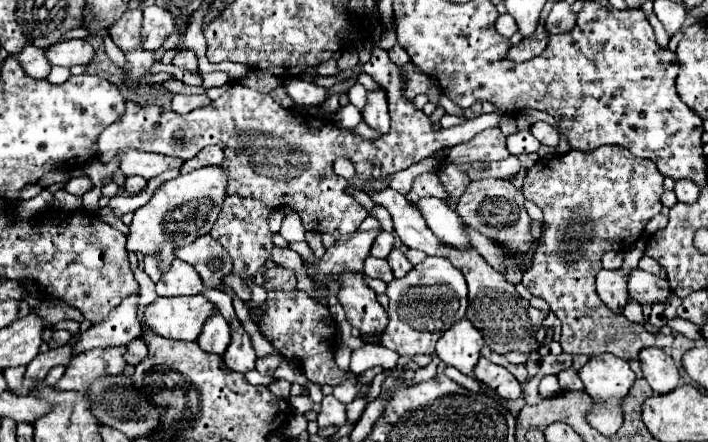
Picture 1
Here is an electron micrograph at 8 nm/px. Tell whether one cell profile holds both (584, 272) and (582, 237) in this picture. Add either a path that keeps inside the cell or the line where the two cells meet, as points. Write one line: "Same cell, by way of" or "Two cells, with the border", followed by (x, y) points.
Same cell, by way of (582, 255)

